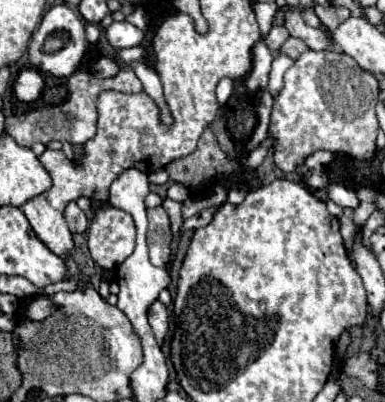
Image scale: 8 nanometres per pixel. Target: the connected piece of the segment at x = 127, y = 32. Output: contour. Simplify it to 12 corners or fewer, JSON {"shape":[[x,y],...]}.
{"shape":[[112,23],[106,39],[114,49],[140,45],[144,33],[132,23]]}

